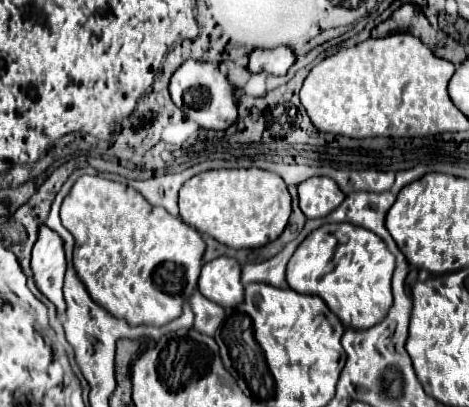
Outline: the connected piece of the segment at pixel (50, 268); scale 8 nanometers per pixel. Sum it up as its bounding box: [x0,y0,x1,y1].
[32,225,66,315]

